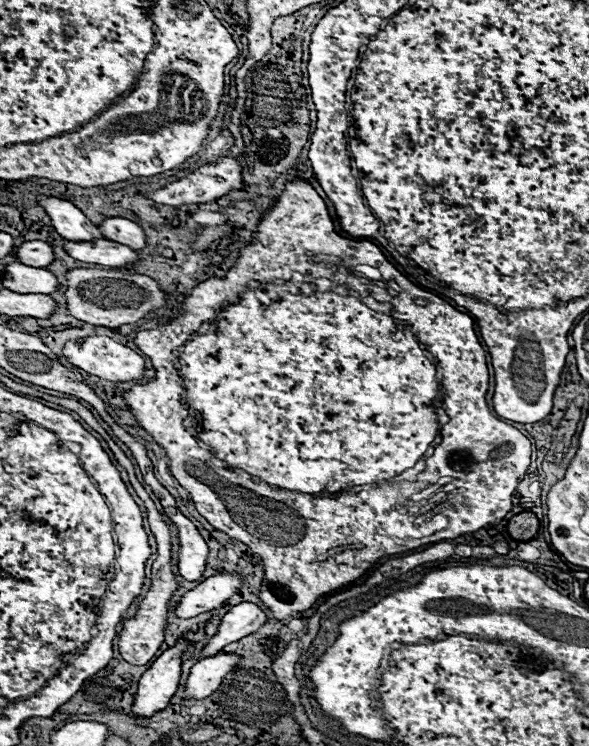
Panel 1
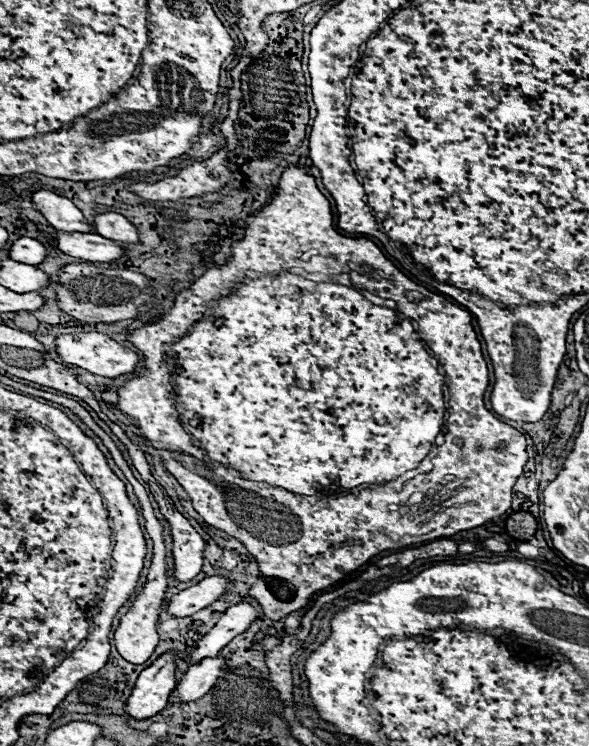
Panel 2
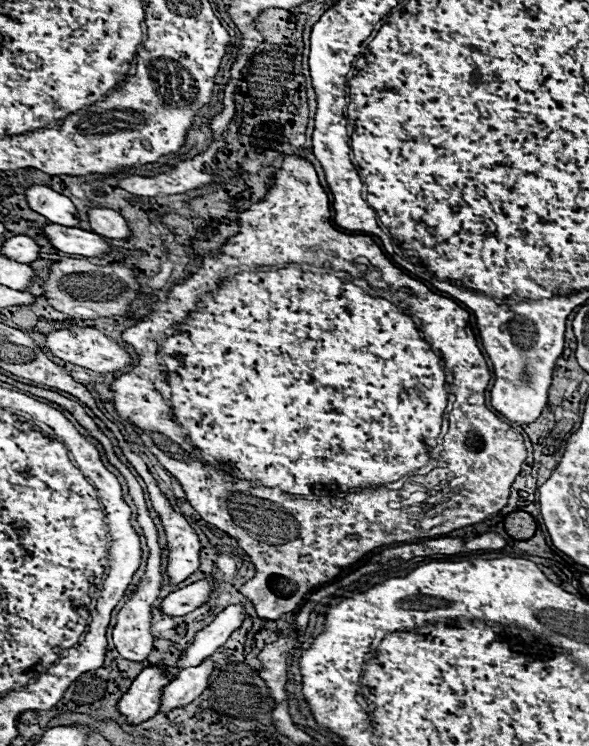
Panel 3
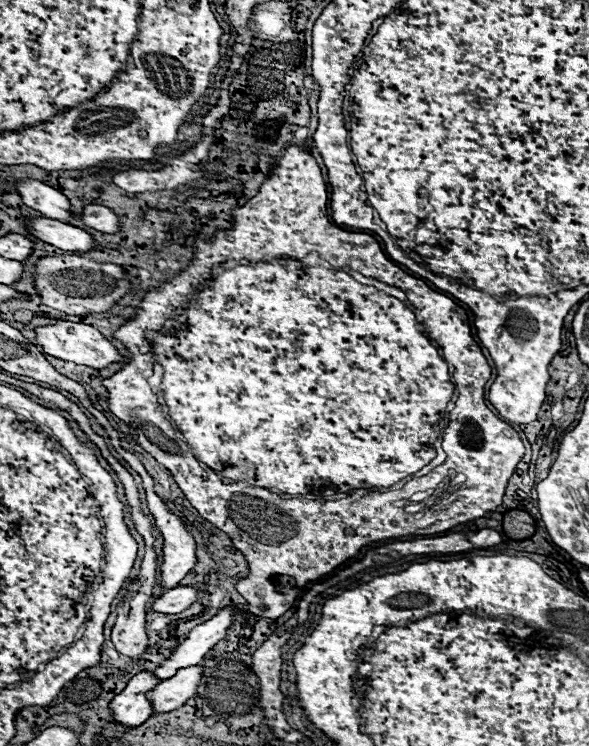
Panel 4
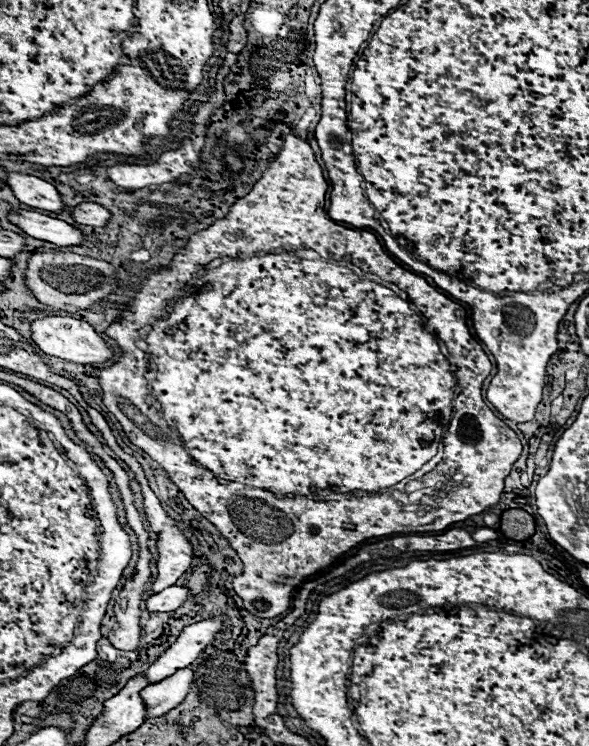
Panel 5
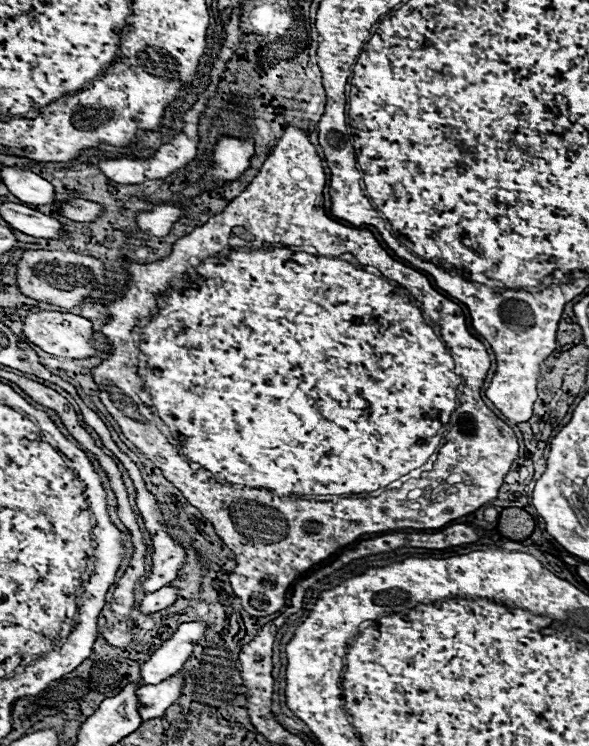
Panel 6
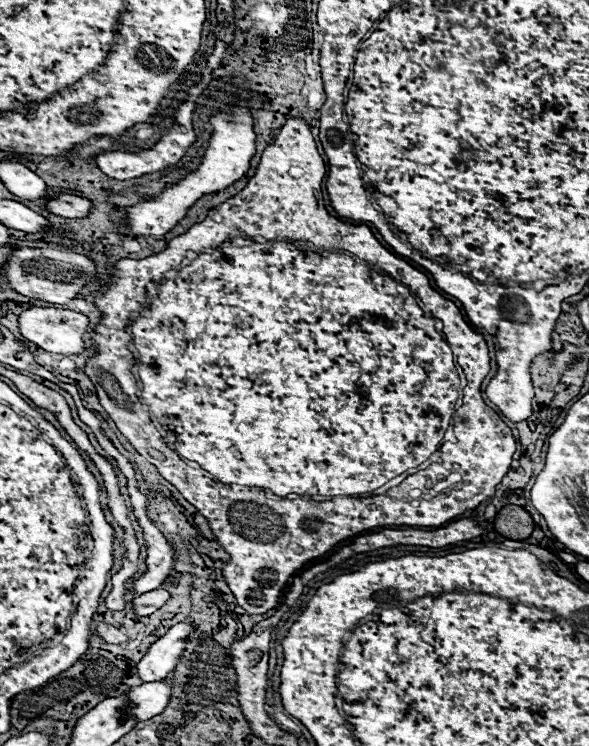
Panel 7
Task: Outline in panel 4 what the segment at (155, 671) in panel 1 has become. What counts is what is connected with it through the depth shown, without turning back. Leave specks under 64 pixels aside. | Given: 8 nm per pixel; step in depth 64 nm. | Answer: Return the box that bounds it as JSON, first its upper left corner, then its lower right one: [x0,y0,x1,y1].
[110,672,160,728]

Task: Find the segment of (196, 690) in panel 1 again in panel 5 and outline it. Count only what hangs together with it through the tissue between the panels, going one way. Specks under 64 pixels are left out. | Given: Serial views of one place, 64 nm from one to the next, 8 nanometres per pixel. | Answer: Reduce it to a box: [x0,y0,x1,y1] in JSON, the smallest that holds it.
[140,668,194,718]

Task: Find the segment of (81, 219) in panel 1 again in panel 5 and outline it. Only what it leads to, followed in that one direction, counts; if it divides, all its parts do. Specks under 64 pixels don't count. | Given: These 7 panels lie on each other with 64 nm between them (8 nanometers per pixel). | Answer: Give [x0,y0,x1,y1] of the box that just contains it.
[8,172,66,212]

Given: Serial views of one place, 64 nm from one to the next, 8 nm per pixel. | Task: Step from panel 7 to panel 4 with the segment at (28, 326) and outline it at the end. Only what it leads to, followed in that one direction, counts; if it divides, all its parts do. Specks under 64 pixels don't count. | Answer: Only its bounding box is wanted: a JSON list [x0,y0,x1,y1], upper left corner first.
[34,320,124,370]

